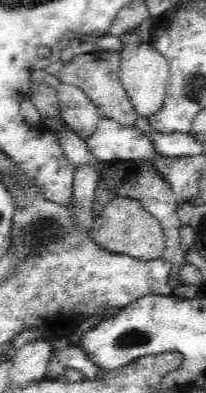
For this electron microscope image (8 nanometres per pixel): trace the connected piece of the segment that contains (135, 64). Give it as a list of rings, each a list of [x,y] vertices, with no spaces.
[[[141,41],[130,47],[123,47],[119,69],[120,79],[125,92],[133,103],[136,114],[140,117],[152,116],[163,106],[169,78],[169,63],[167,59],[149,41]]]

